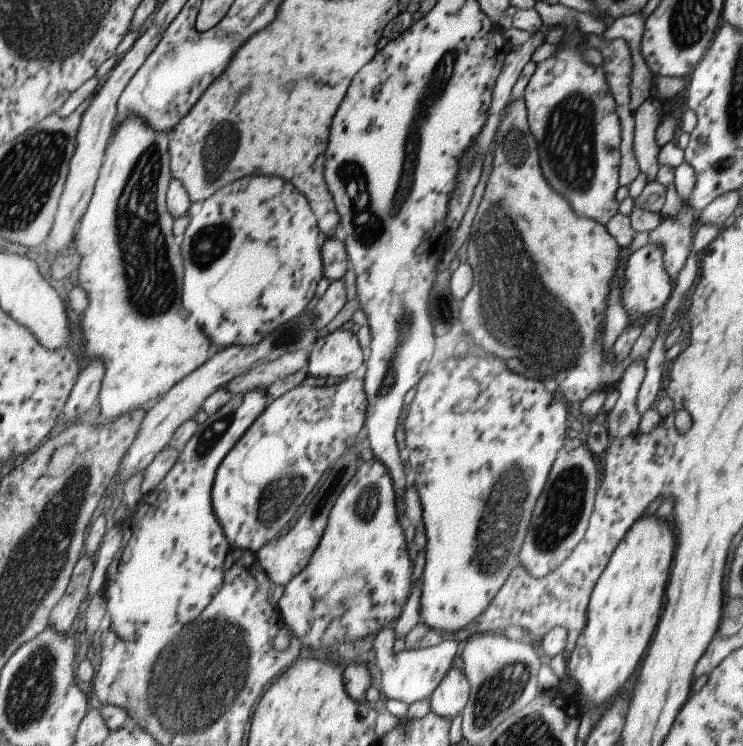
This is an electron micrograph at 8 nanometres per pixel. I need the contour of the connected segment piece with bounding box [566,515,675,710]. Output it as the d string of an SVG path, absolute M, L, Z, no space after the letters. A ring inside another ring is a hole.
M640 515L639 518L641 518L641 522L637 522L637 526L634 523L627 536L617 546L608 568L600 576L596 589L592 592L592 600L588 606L588 625L581 633L567 663L566 677L575 683L576 692L581 693L578 702L583 710L587 710L589 704L601 706L601 704L609 702L615 694L621 692L621 688L633 676L633 670L637 668L637 664L651 640L651 634L657 626L657 620L659 620L663 588L667 582L667 572L671 566L675 542L673 542L669 524L665 520L659 520L657 516Z

